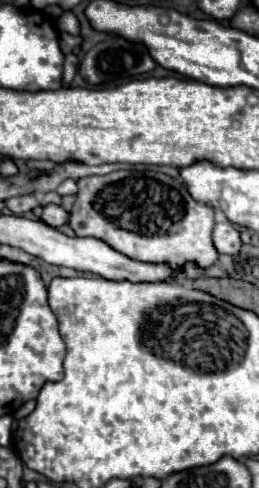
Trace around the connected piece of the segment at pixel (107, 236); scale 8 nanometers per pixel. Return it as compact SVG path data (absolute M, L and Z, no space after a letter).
M117 170L105 176L79 178L77 186L77 200L69 214L69 226L75 230L77 236L99 238L121 254L141 262L169 262L171 266L181 266L181 262L193 260L201 262L201 266L211 266L217 260L219 254L211 240L211 230L215 226L213 208L193 200L181 180L155 170Z

